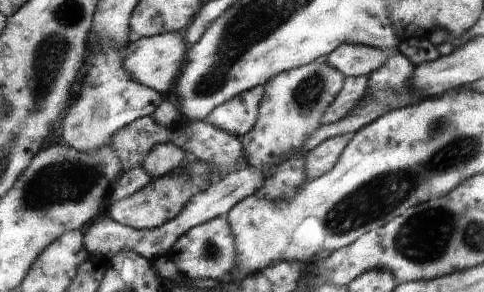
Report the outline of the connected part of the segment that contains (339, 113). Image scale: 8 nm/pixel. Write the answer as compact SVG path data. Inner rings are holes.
M368 76L346 77L344 90L330 104L326 114L322 116L322 123L338 122L354 112L354 108L358 108L358 104L362 104L362 100L366 98L366 92L370 92Z

